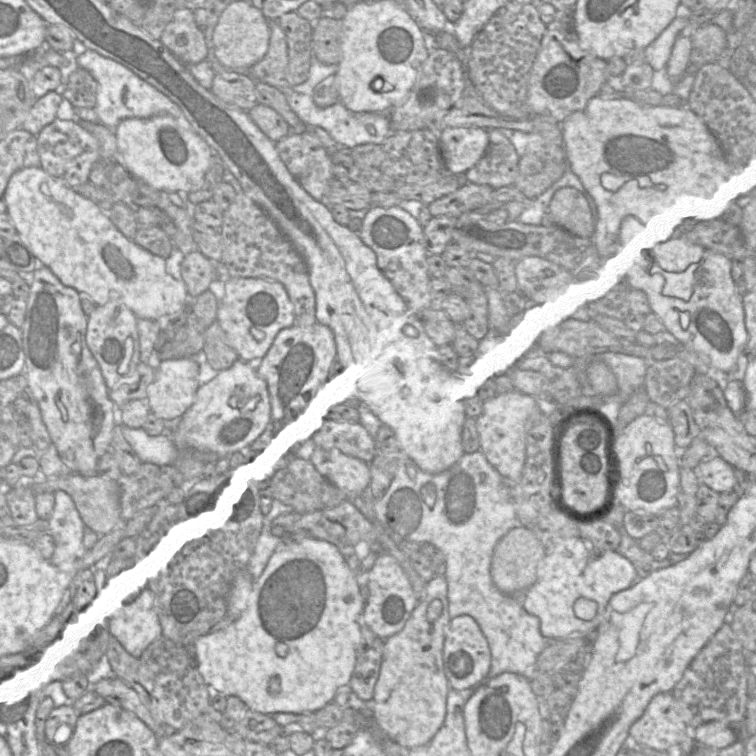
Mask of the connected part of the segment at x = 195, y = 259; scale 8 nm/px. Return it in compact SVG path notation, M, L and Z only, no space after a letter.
M194 251L184 256L181 263L181 275L189 297L195 298L209 290L211 282L216 279L216 268L201 252Z

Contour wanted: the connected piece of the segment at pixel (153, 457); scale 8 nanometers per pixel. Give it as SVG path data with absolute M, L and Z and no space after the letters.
M125 426L126 436L143 463L159 466L175 465L178 450L173 440L167 435L150 436L144 428Z

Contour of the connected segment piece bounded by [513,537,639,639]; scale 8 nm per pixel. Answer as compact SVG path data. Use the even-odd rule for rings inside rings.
M571 537L565 538L562 540L557 541L552 547L548 547L545 549L545 555L543 556L542 560L540 561L538 568L537 568L537 579L532 586L530 586L525 592L521 594L515 594L513 596L521 598L521 604L523 608L531 615L534 615L539 618L540 620L540 632L543 637L551 638L551 639L558 639L564 638L566 635L582 635L584 633L588 633L589 631L596 630L598 625L600 624L605 608L609 602L611 596L619 591L625 590L632 586L632 582L636 577L639 577L634 566L632 563L618 553L615 550L606 550L606 549L599 549L599 548L592 548L589 546L587 542L582 540L580 537Z

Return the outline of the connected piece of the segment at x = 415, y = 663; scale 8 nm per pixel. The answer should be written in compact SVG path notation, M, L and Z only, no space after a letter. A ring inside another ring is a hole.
M434 575L404 627L385 640L371 710L383 733L406 748L428 744L442 726L450 689L444 672L443 647L450 621L445 576Z

